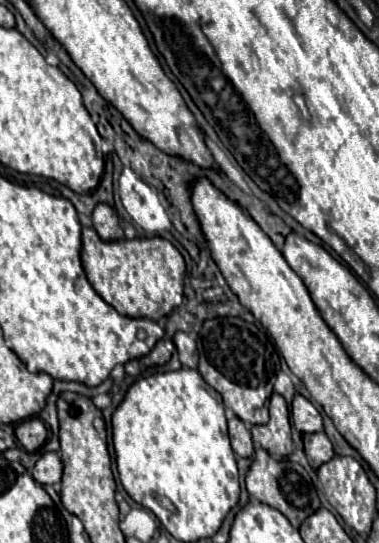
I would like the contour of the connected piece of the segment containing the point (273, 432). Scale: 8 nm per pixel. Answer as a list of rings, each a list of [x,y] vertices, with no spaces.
[[[279,393],[271,395],[269,415],[271,415],[269,423],[251,427],[253,441],[259,443],[263,449],[267,449],[275,457],[287,457],[293,449],[291,425],[289,425],[289,407],[287,407],[287,401]]]

